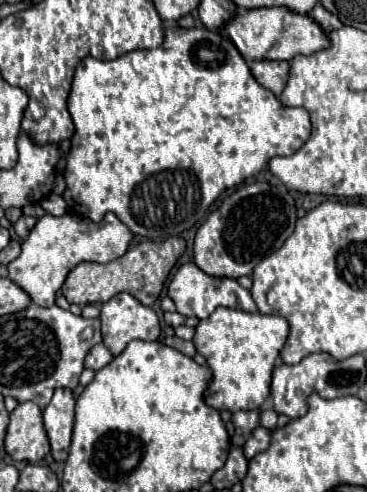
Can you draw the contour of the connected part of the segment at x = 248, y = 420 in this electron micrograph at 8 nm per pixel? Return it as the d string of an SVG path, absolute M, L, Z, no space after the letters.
M252 410L252 412L236 412L232 416L234 422L234 436L232 436L232 446L244 446L244 442L248 440L248 436L252 434L252 430L260 424L258 422L260 410Z

